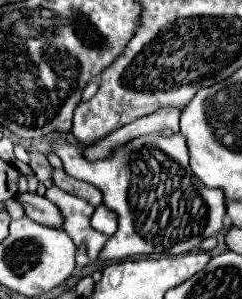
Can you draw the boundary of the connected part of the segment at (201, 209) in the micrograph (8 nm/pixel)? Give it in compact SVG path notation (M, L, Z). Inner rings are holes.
M60 134L60 138L52 144L52 152L62 160L64 170L84 182L94 184L102 196L104 206L112 210L118 216L118 232L106 242L106 246L100 252L100 260L126 260L138 254L166 254L166 256L178 256L184 252L194 250L204 238L220 232L224 228L224 194L216 188L204 188L200 180L196 180L194 172L188 166L188 146L182 134L148 134L134 138L122 146L116 148L108 158L100 160L88 160L84 156L84 150L90 144L82 144L78 140L68 138L66 134Z

